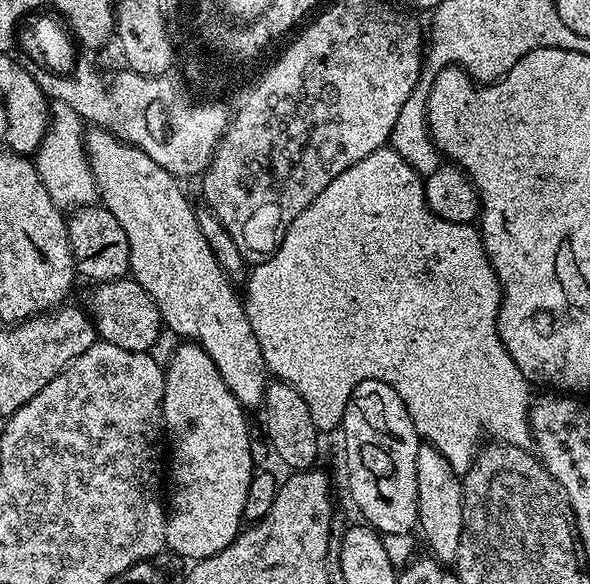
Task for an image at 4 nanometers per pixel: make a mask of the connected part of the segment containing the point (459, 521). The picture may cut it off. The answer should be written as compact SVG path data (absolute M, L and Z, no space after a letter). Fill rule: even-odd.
M423 442L417 450L418 531L423 531L426 551L444 566L454 565L463 529L463 481L433 445Z

